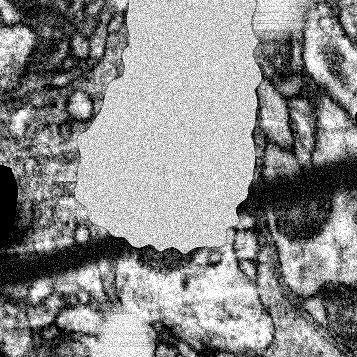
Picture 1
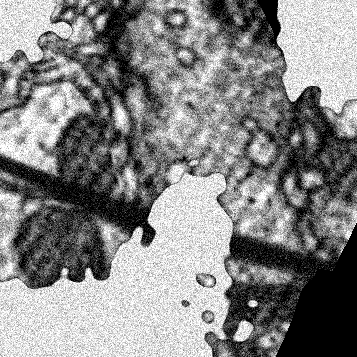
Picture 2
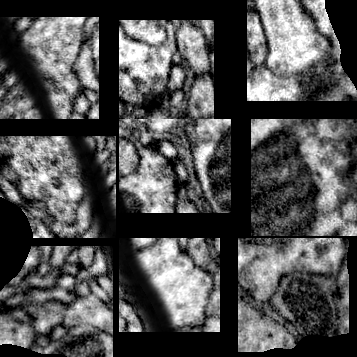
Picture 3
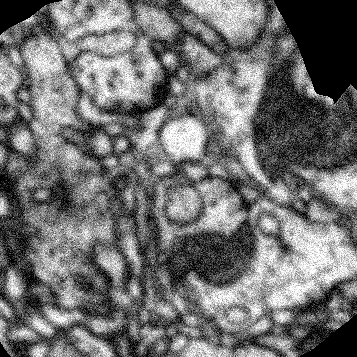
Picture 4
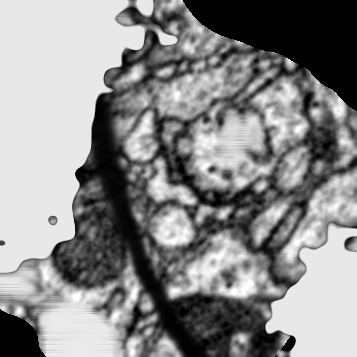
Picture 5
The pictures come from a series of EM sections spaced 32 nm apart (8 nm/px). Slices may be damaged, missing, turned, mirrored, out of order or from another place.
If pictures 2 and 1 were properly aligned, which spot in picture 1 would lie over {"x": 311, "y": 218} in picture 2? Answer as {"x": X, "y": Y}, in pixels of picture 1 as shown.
{"x": 103, "y": 28}

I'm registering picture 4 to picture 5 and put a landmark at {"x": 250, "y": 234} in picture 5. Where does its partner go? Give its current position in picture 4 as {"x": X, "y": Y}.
{"x": 204, "y": 65}

